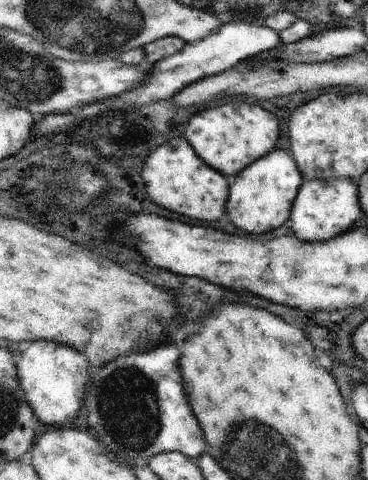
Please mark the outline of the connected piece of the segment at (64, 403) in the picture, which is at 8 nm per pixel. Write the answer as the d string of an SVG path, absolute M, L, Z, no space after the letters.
M55 341L31 342L17 357L18 381L40 425L70 427L82 409L88 383L88 360L83 353Z

